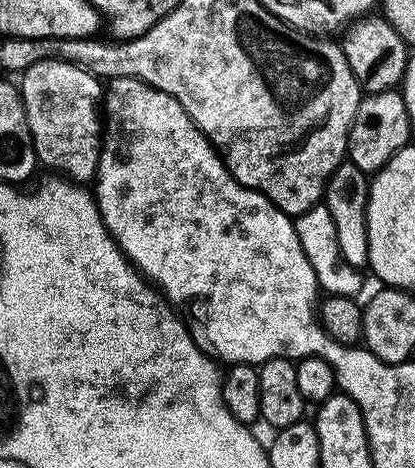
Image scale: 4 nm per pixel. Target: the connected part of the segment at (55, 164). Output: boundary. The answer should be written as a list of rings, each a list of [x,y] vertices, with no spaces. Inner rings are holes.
[[[48,58],[24,70],[19,89],[38,163],[58,170],[58,175],[78,184],[92,183],[97,176],[103,141],[103,118],[99,113],[102,83],[74,63]]]

